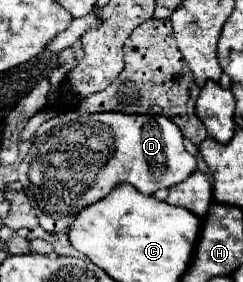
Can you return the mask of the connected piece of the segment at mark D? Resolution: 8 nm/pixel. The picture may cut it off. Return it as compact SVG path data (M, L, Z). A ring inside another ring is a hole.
M94 113L36 137L18 175L40 227L64 233L80 209L104 199L118 183L130 183L144 195L178 185L196 171L196 159L184 149L180 129L160 115Z

